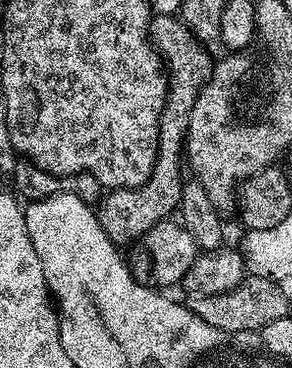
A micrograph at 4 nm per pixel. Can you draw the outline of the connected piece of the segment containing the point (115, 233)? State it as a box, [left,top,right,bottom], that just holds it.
[95,19,215,246]

